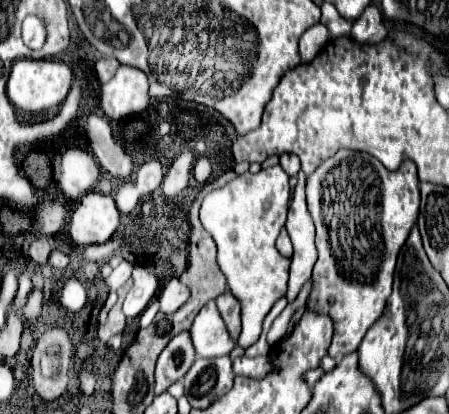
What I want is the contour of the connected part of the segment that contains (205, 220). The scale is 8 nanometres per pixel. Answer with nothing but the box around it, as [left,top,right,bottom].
[201,166,291,348]

